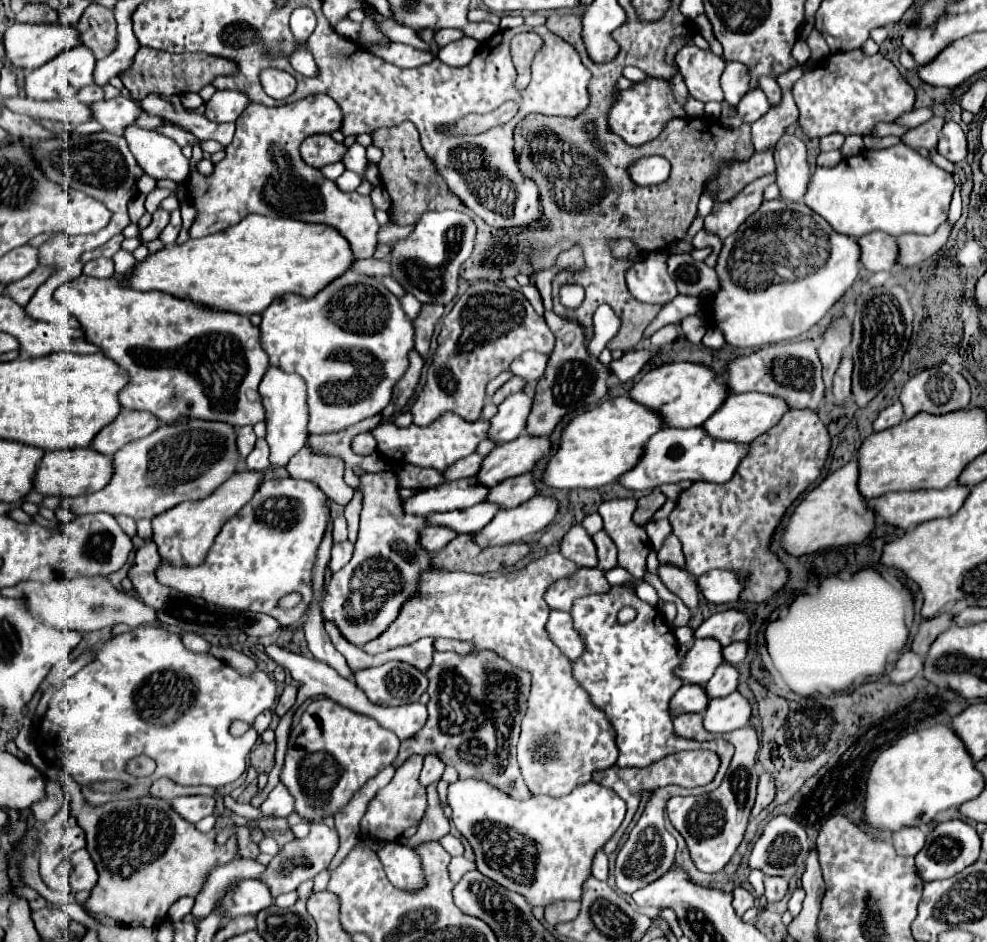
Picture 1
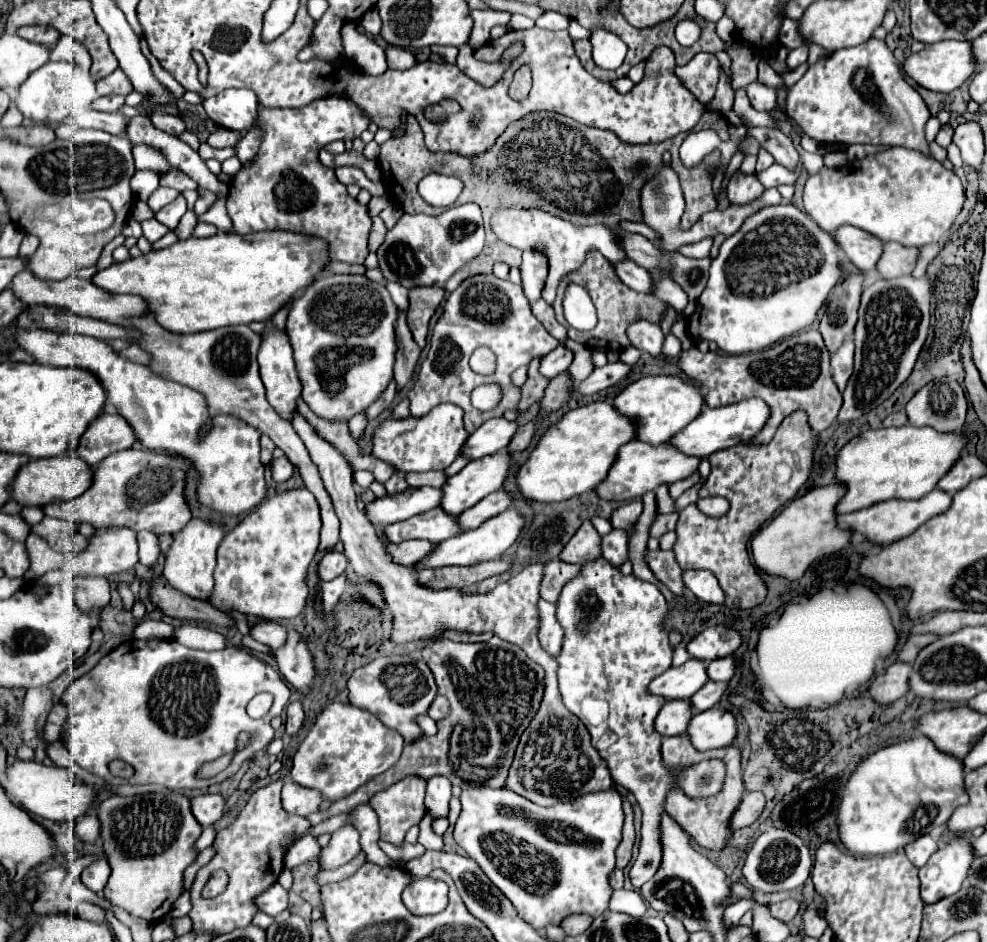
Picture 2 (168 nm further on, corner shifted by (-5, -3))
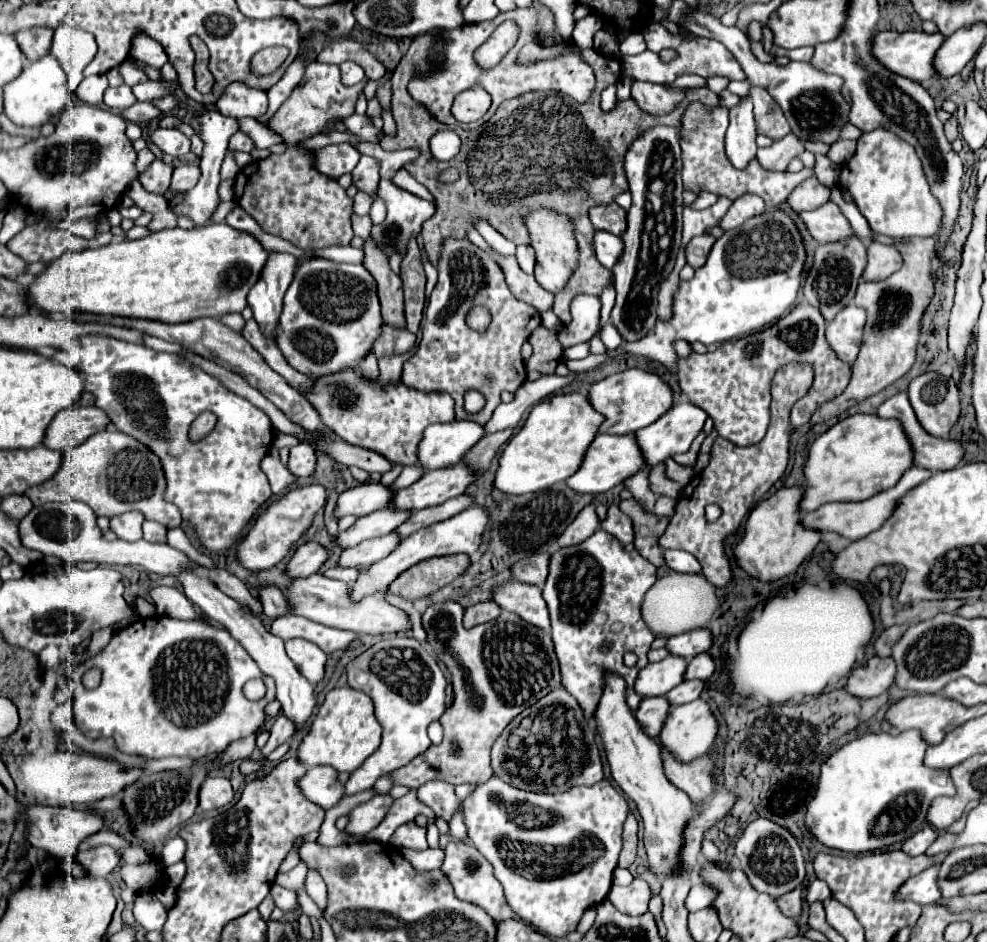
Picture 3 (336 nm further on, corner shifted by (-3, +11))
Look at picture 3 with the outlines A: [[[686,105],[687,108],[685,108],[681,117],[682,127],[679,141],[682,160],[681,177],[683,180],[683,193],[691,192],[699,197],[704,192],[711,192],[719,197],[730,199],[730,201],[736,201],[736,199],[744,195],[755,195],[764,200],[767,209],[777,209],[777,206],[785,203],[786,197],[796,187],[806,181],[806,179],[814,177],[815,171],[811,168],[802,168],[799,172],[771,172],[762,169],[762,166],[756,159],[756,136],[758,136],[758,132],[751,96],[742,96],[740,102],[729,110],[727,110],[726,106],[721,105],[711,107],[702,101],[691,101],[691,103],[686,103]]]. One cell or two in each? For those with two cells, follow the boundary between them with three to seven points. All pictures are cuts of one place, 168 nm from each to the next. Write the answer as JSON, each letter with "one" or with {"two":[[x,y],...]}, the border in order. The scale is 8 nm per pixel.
{"A":{"two":[[728,110],[728,124],[724,137],[725,154],[738,168],[743,168],[755,159]]}}

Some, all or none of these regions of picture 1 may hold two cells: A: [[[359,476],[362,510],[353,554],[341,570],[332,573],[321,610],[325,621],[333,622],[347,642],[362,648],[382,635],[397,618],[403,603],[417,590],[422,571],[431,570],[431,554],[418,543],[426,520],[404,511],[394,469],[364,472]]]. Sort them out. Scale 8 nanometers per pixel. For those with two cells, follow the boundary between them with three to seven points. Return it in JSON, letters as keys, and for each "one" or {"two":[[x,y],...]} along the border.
{"A":"one"}

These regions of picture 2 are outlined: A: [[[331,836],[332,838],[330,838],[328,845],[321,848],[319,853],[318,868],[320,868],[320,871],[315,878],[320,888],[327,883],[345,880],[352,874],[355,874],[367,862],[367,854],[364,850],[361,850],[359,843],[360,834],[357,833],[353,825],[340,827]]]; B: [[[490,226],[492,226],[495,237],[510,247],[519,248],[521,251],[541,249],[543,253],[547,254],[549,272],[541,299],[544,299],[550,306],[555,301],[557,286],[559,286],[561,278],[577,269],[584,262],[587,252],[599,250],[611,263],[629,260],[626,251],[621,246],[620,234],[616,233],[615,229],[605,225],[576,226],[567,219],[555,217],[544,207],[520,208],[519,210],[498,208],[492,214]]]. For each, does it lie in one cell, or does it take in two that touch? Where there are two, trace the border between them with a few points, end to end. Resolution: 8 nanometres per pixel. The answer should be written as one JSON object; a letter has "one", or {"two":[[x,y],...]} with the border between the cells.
{"A":{"two":[[360,850],[346,863],[332,869],[320,871]]},"B":"one"}

